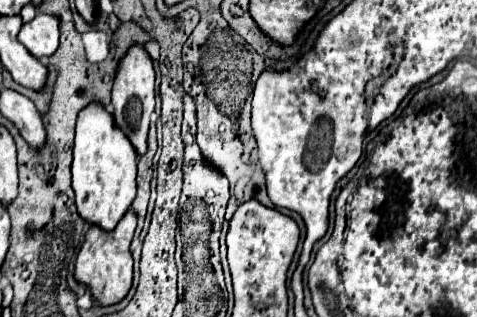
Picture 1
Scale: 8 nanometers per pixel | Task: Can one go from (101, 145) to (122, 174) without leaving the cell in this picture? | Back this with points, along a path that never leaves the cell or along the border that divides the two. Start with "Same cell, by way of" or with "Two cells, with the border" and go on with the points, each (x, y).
Same cell, by way of (118, 173)

